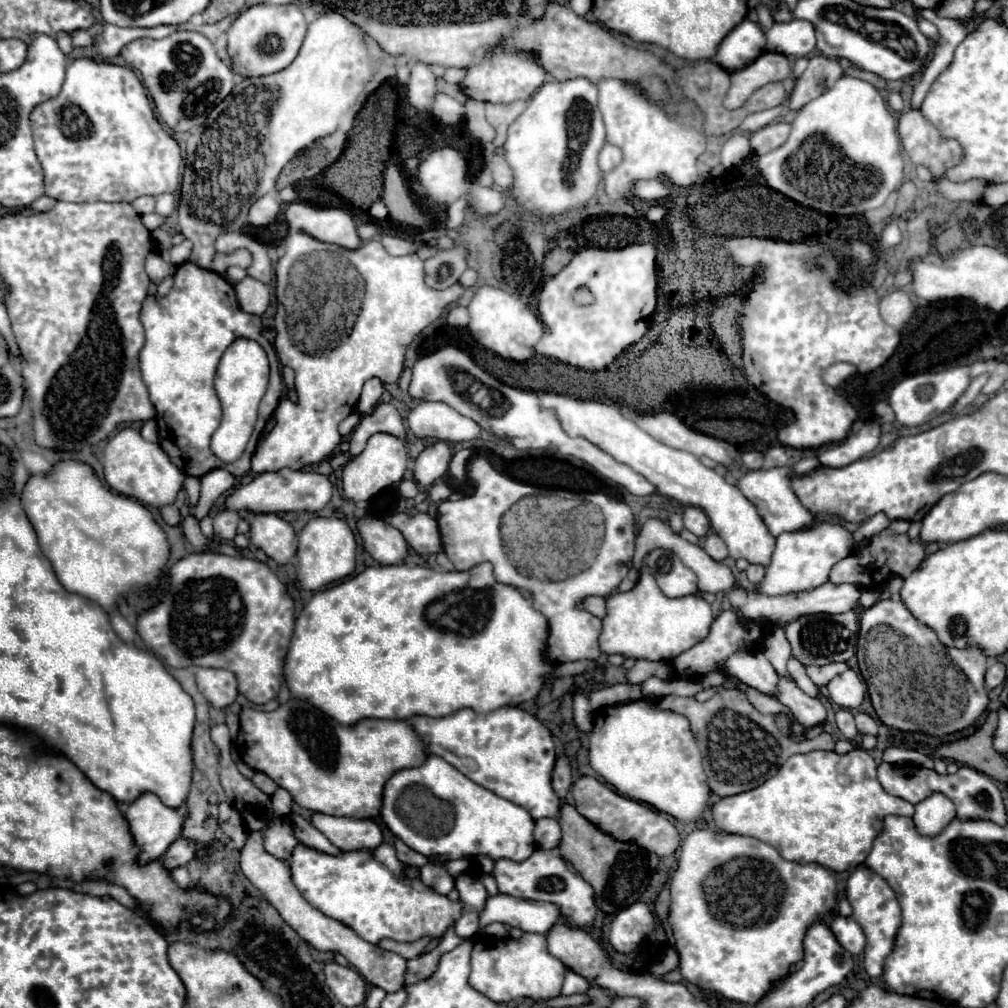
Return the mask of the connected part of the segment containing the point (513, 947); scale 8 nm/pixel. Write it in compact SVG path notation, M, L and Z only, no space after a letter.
M522 933L520 939L484 937L474 943L470 985L482 995L490 997L492 1001L510 1003L522 997L540 997L540 999L558 997L564 977L566 967L562 961L558 961L546 951L544 935Z

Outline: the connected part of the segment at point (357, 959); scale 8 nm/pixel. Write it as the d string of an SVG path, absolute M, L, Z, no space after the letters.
M250 833L246 845L240 851L240 867L242 873L250 879L250 883L268 899L268 903L272 903L276 907L276 911L280 913L280 917L314 949L318 951L332 951L332 953L342 953L352 967L356 967L360 971L360 975L370 981L376 987L382 987L388 993L398 991L404 985L404 973L406 973L406 961L404 957L392 953L392 951L384 951L378 945L372 945L368 941L364 941L362 937L358 937L350 927L342 925L340 921L326 917L324 913L320 913L316 907L312 907L302 895L300 891L294 887L292 877L290 877L290 869L284 861L272 857L266 849L264 849L264 841L260 833Z

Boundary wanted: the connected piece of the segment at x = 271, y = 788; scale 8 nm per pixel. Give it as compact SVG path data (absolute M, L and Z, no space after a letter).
M260 771L254 773L252 781L254 781L254 785L256 785L258 789L262 789L266 795L272 795L272 793L276 791L276 787L278 787L278 785L268 777L268 775L264 775L264 773L260 773Z

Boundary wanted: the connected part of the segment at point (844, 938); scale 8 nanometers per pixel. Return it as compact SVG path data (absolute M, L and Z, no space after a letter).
M836 915L830 923L830 929L832 933L836 935L836 939L840 941L840 945L844 949L848 949L852 955L858 955L864 951L866 947L866 937L860 929L860 925L852 919L852 917L842 917L842 915Z

